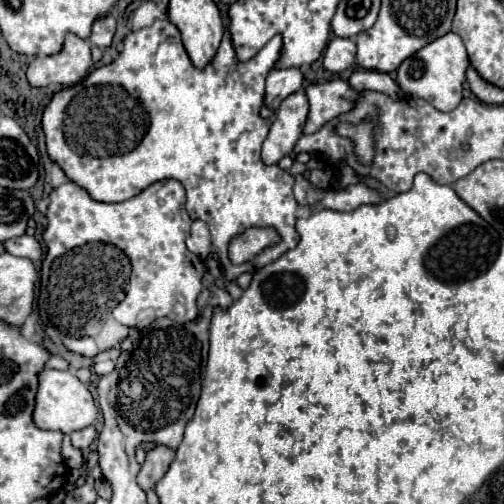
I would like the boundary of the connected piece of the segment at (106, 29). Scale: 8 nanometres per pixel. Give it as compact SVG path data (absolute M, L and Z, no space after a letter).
M108 15L106 19L98 19L92 27L92 35L90 35L90 43L94 43L100 49L108 49L112 43L116 31L116 19L112 15Z

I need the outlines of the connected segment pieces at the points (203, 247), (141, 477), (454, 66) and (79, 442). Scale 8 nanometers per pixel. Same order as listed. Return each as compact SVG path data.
M194 221L192 223L192 229L190 229L190 235L186 239L186 245L188 249L198 255L198 257L208 257L210 253L210 231L208 231L208 225L204 221Z
M156 445L154 449L150 449L146 455L146 461L138 473L138 485L144 491L154 489L154 485L164 477L164 473L168 471L172 461L174 461L172 449L164 447L164 445Z
M446 33L444 37L434 39L412 57L408 57L396 71L396 83L406 95L426 99L438 111L450 111L450 105L462 101L462 83L466 81L468 55L462 39L456 33Z
M86 427L86 429L82 429L82 431L74 431L74 433L70 435L70 439L72 439L72 445L74 445L74 447L86 451L86 449L92 445L92 441L96 439L96 435L98 435L98 433L96 433L94 427Z

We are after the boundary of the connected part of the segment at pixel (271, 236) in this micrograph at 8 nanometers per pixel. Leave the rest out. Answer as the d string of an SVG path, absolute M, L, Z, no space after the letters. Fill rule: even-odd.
M254 227L246 229L240 237L236 237L230 243L230 261L234 265L240 265L278 241L280 241L280 237L274 229L254 229Z

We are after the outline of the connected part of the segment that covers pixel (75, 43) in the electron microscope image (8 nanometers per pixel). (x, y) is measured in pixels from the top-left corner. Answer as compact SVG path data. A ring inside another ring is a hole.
M70 33L64 49L50 57L36 57L26 69L26 81L32 87L48 87L50 83L70 87L82 81L92 67L88 41Z

